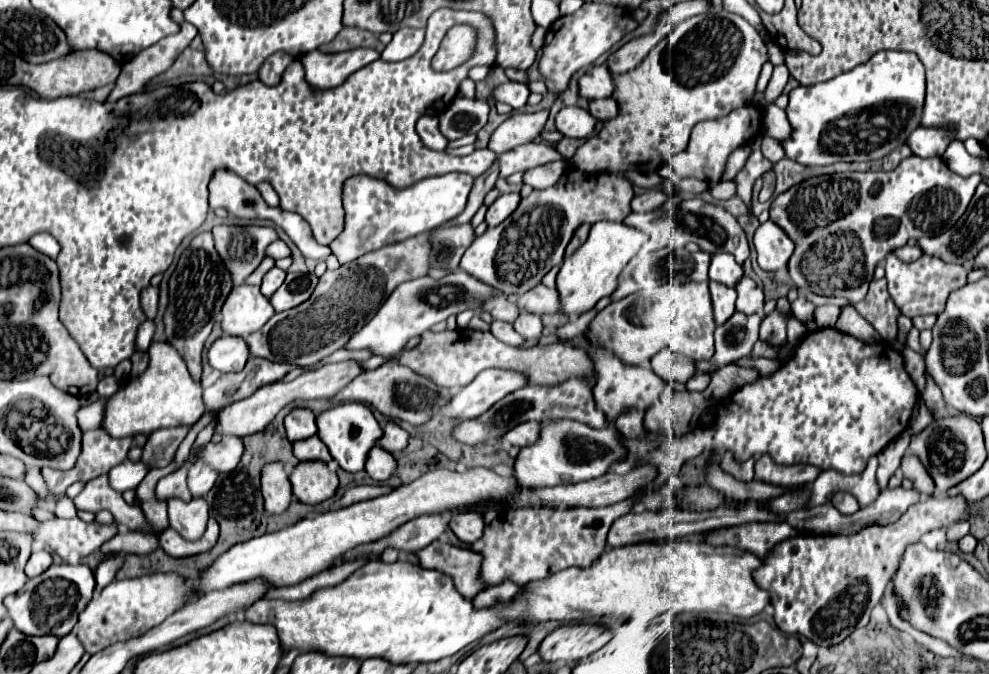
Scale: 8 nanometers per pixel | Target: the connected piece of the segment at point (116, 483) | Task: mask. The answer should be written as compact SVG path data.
M124 460L122 464L114 466L110 472L108 472L108 478L110 478L110 484L114 490L118 492L124 492L128 488L136 488L142 478L146 476L148 468L146 464L142 462L130 462L130 460Z

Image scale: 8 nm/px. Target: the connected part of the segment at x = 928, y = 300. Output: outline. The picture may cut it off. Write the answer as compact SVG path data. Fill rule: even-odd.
M888 254L884 268L886 268L888 292L894 304L898 306L898 310L908 318L916 318L924 314L940 314L944 310L948 294L964 286L968 274L968 270L960 264L946 264L930 256L920 256L916 262L900 262L894 254Z

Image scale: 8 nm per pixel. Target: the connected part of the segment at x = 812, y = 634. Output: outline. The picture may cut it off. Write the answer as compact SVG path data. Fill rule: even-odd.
M922 498L918 504L908 508L900 516L898 522L890 526L868 526L852 536L796 536L780 542L772 554L764 558L764 564L754 572L754 580L760 588L772 592L774 606L774 622L786 634L802 634L818 646L834 646L840 644L852 630L864 628L870 620L872 608L880 602L886 584L894 578L898 570L900 556L908 544L920 540L922 534L934 528L946 528L954 522L966 518L966 502L964 498Z

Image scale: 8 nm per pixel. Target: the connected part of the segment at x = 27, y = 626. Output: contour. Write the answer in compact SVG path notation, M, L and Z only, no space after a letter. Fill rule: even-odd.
M52 564L40 576L30 578L20 592L16 592L12 596L6 596L4 598L4 606L8 608L8 616L14 620L14 626L22 634L26 634L26 636L46 636L46 634L52 634L56 638L62 638L68 632L72 632L72 628L76 626L78 614L90 602L94 586L96 586L94 574L92 574L92 570L88 566L84 566L84 564L76 564L76 566L72 566L72 564Z

